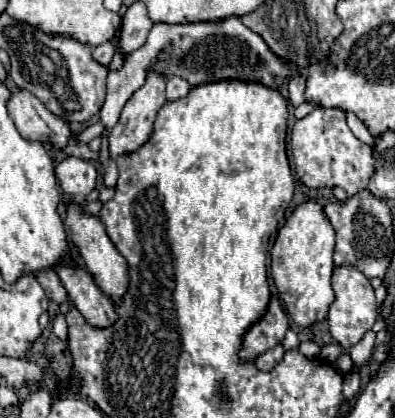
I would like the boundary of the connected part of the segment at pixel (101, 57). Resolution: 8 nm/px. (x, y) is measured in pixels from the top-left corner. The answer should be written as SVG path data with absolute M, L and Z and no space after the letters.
M109 42L103 44L103 46L95 46L95 48L93 48L93 60L97 60L97 62L103 64L103 66L109 66L113 54L115 54L115 48L113 48Z

